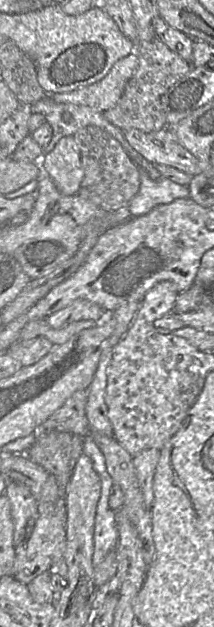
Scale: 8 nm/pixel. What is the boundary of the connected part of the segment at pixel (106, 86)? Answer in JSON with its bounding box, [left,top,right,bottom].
[54,51,138,112]

